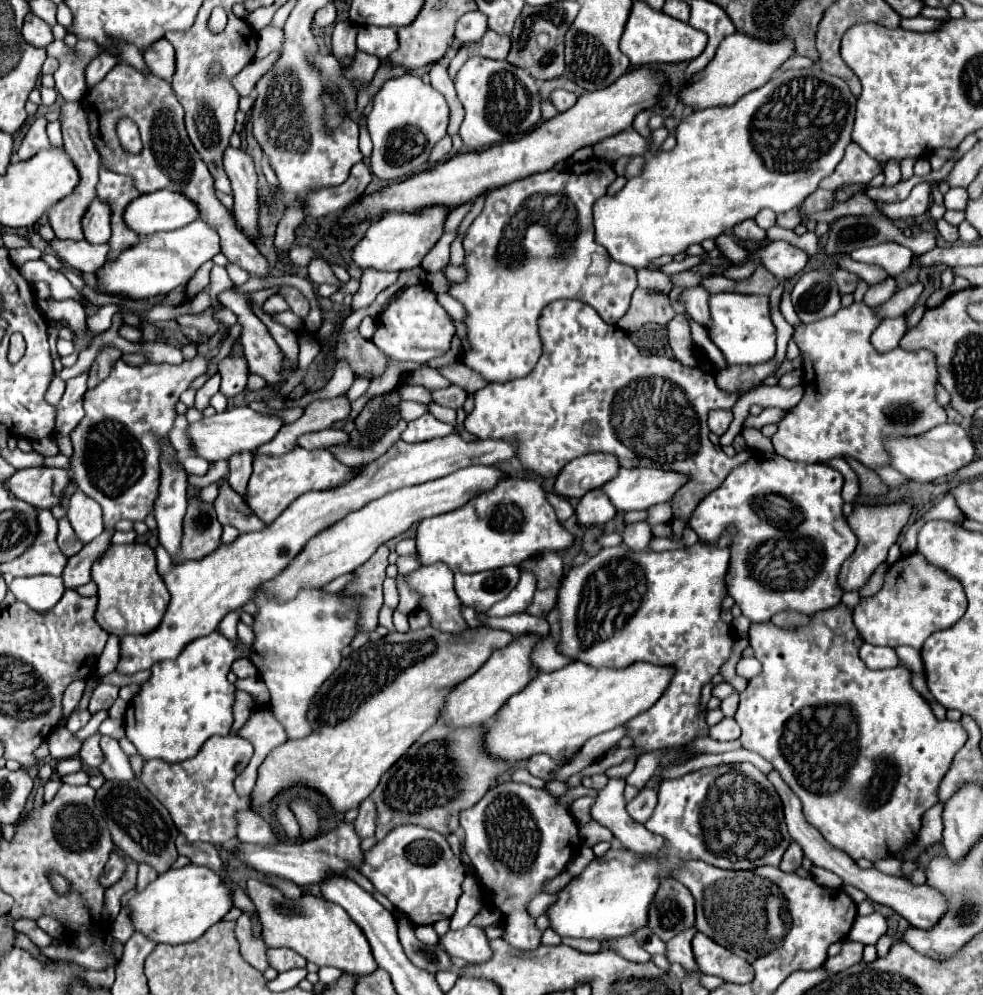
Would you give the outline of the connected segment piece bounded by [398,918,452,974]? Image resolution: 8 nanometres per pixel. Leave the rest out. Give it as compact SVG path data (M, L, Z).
M404 918L398 920L398 938L406 956L410 958L410 962L414 962L414 966L422 970L430 970L432 974L438 974L442 970L452 970L452 960L448 952L442 950L438 944L434 946L422 944Z

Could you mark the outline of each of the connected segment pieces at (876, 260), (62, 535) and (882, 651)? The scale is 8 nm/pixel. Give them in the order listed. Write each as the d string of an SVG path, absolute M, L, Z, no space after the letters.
M880 242L878 246L864 246L864 248L854 250L852 258L856 262L878 264L890 276L898 276L900 272L904 272L910 266L912 252L896 242Z
M66 516L60 518L60 520L58 520L58 526L60 526L60 530L58 530L58 546L60 546L62 554L64 554L64 556L74 556L74 554L78 554L78 552L84 548L84 544L82 544L82 542L78 540L78 536L74 534L68 518L66 518Z
M862 644L860 648L860 658L862 662L872 668L872 670L882 670L882 668L894 668L900 664L896 650L888 646L874 646L874 644Z

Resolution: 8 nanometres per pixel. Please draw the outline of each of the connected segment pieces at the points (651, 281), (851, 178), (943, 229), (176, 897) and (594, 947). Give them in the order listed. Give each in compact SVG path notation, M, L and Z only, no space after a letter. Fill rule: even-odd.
M638 270L637 271L638 288L658 288L664 294L668 294L672 290L672 282L670 276L662 274L660 270Z
M852 142L846 148L846 158L836 166L834 174L822 180L822 188L836 190L844 184L868 184L876 174L880 174L880 164Z
M938 220L938 232L940 232L940 236L942 236L948 244L958 242L958 228L952 226L952 224L948 224L946 220Z
M188 864L180 870L168 870L150 882L128 902L128 918L136 932L146 934L152 942L186 944L200 938L212 924L232 908L230 888L208 868Z
M562 938L562 944L568 944L576 950L582 950L582 952L598 952L602 950L602 944L594 942L594 940L586 940L586 938Z

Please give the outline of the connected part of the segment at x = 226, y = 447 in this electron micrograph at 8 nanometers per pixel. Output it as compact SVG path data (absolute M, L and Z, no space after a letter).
M234 408L222 414L214 414L210 418L202 418L194 424L188 424L188 440L192 444L194 456L200 456L208 462L228 460L236 452L252 452L258 446L270 442L276 432L282 428L282 420L276 416L264 416L250 408Z

